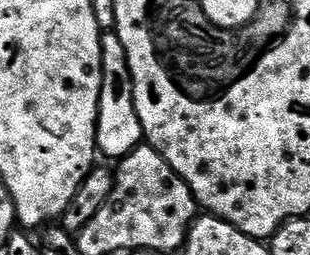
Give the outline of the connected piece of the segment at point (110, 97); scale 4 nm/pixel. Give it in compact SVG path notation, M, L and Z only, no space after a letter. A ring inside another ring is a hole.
M103 34L103 51L101 52L103 79L101 80L101 96L99 97L99 115L97 116L97 136L95 144L100 155L114 160L122 160L132 154L144 141L141 120L135 107L135 93L131 69L127 63L127 53L121 44L118 34Z

